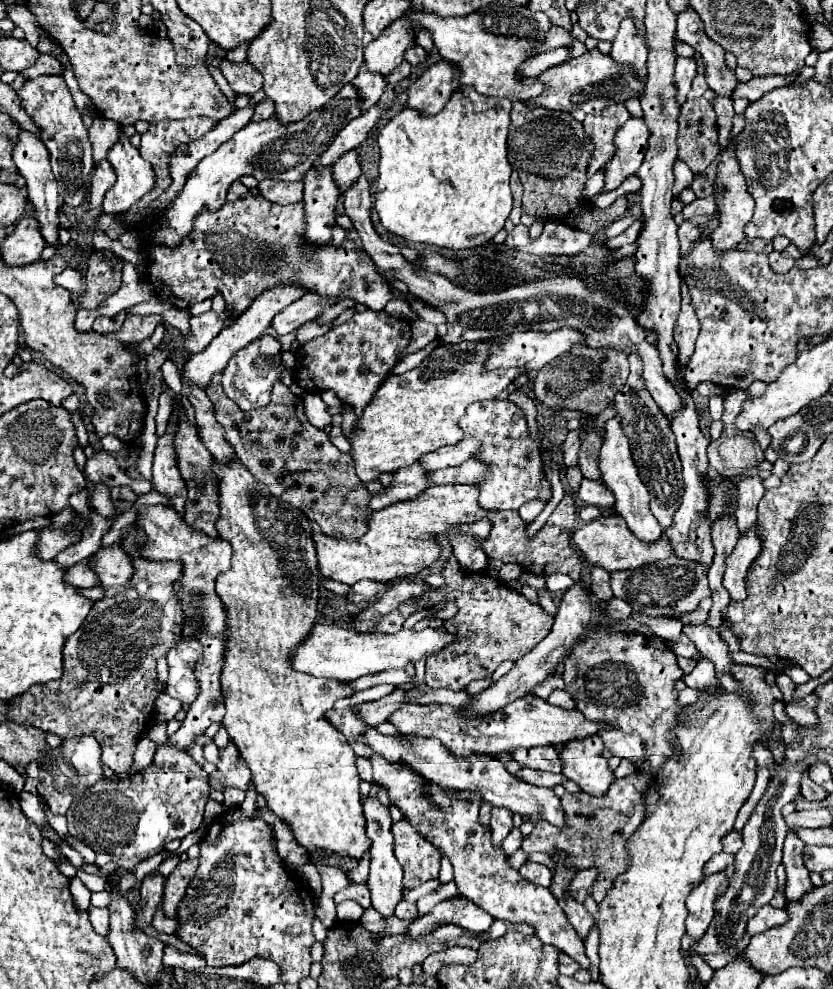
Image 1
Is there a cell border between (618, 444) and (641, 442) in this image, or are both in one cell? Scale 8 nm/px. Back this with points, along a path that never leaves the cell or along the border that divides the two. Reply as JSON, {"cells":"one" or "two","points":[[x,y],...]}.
{"cells":"two","points":[[618,415],[622,417],[624,428],[626,429],[628,438],[631,440],[632,456],[635,460],[636,468],[639,469],[640,478],[644,482]]}

